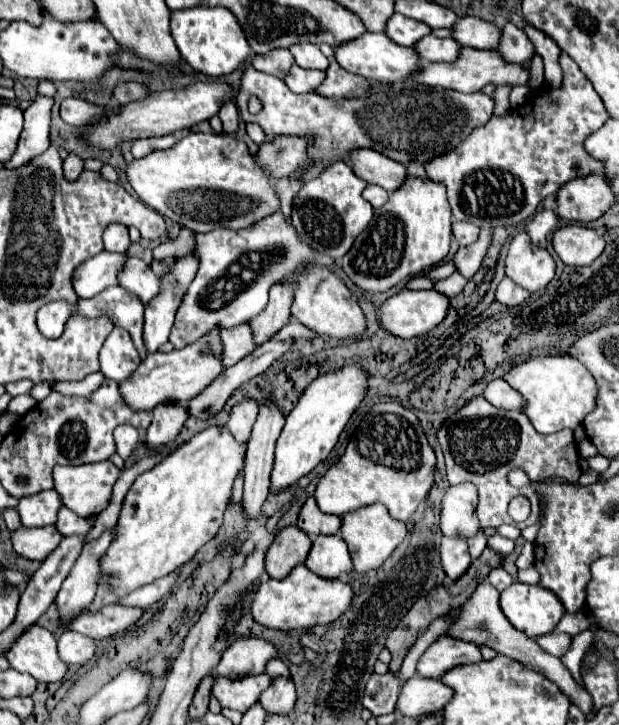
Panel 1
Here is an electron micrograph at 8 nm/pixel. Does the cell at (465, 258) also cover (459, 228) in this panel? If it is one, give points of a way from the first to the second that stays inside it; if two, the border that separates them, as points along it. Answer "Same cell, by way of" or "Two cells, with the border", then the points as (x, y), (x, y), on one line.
Two cells, with the border (460, 247), (470, 246), (471, 244), (474, 244), (477, 241), (477, 238), (479, 237), (481, 228)

